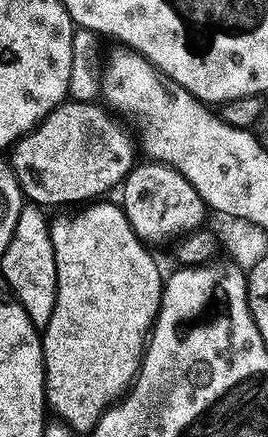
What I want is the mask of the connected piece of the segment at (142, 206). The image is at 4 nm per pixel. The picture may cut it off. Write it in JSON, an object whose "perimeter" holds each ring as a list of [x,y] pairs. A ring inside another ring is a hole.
{"perimeter":[[[147,159],[144,162],[144,165],[143,162],[137,163],[129,170],[121,186],[123,214],[129,219],[140,241],[171,243],[176,238],[198,230],[202,226],[203,216],[208,216],[209,210],[203,204],[201,195],[197,195],[193,183],[189,183],[181,171],[162,165],[159,161]]]}

